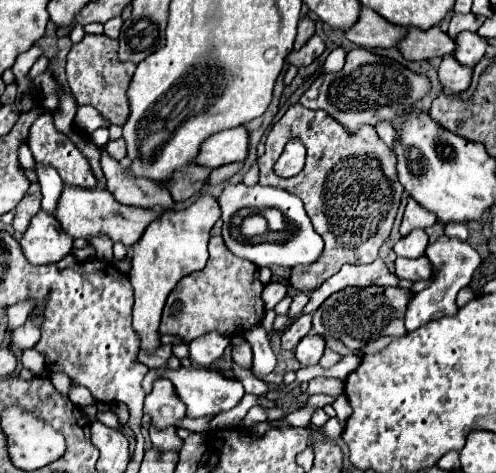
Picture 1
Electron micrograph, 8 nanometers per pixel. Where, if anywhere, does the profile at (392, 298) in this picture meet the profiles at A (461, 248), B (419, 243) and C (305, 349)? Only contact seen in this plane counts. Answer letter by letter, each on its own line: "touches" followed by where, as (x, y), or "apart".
A: touches (404, 314)
B: apart
C: touches (317, 334)

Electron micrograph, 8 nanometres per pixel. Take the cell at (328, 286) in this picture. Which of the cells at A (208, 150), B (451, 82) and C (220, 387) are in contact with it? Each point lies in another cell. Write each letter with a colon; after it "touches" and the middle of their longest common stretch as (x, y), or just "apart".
A: apart
B: apart
C: apart

